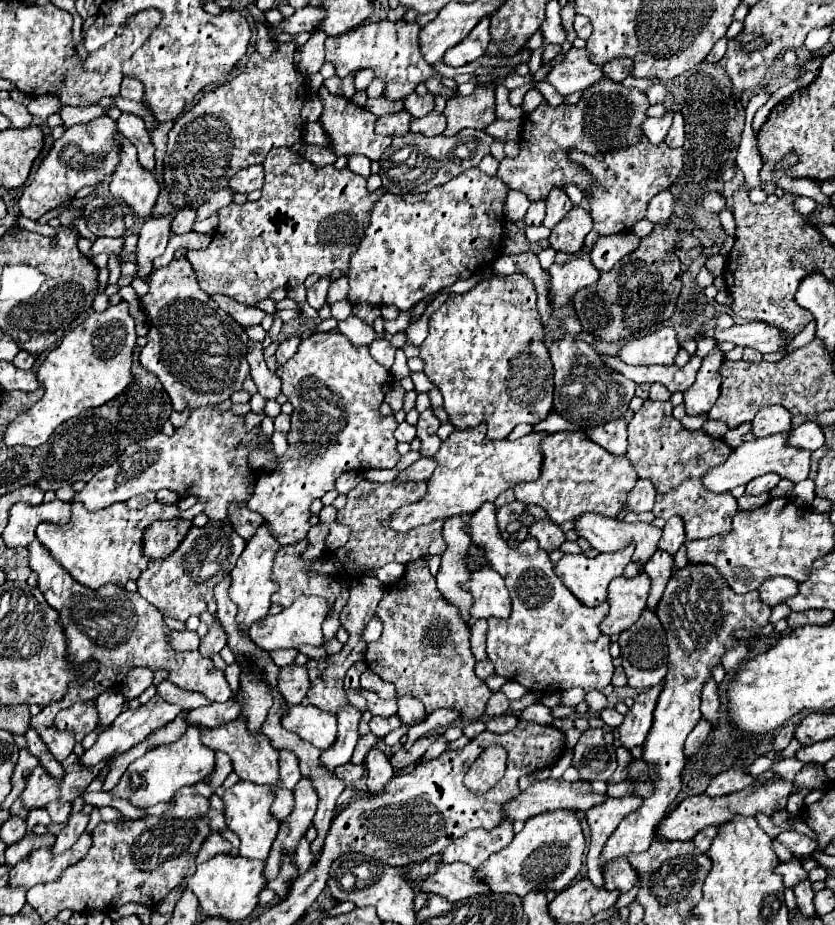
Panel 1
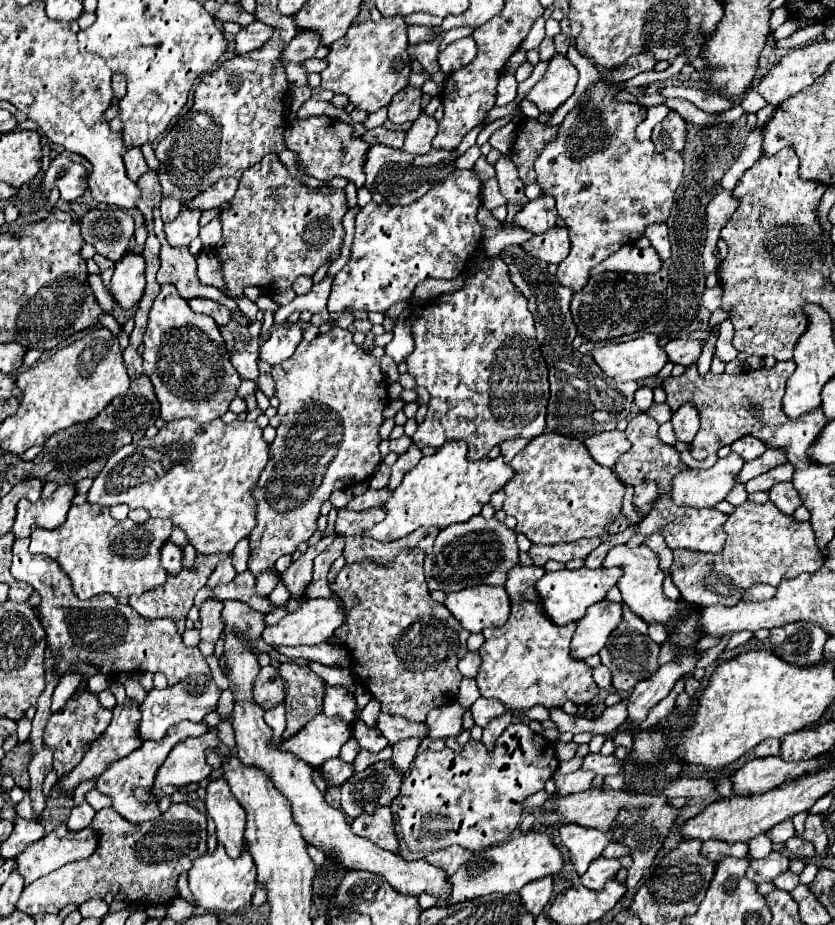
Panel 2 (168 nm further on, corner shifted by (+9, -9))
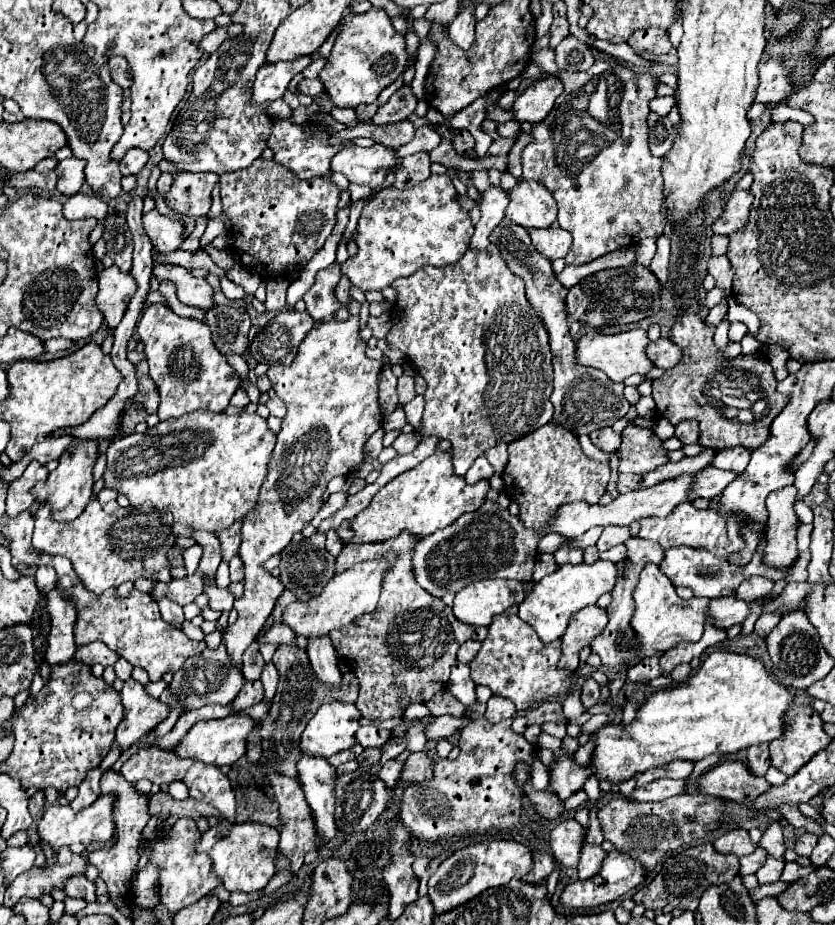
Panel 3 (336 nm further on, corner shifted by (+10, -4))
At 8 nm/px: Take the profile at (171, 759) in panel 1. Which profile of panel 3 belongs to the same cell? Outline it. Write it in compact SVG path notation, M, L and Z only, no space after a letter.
M230 714L222 720L206 720L198 722L192 726L192 730L180 740L180 744L174 748L178 758L192 758L200 760L204 764L214 764L214 766L224 766L224 764L234 764L240 756L246 752L246 736L254 728L254 720L250 716L240 716L240 714Z

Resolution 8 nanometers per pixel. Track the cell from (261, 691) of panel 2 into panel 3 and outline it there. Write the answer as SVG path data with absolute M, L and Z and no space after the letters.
M248 680L244 684L244 688L238 692L238 696L234 698L234 712L240 712L244 708L250 708L254 704L258 704L264 698L264 686L260 680Z

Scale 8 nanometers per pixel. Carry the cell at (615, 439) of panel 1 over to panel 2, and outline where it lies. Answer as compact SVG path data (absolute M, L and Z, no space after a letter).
M615 429L609 433L597 433L597 435L587 437L585 447L599 465L613 467L615 461L631 447L631 443L623 431Z

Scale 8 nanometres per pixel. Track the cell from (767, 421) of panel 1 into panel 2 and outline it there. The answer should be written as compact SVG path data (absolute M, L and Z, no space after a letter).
M747 435L747 437L743 437L743 439L737 439L737 441L731 445L731 451L737 453L737 455L741 455L743 461L751 461L751 459L761 457L761 455L767 451L767 445L761 443L759 439Z

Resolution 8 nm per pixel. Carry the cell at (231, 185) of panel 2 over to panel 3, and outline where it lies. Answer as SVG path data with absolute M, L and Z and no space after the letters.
M182 172L174 176L174 184L166 194L166 204L178 214L186 216L206 216L210 210L210 192L218 182L218 174Z

